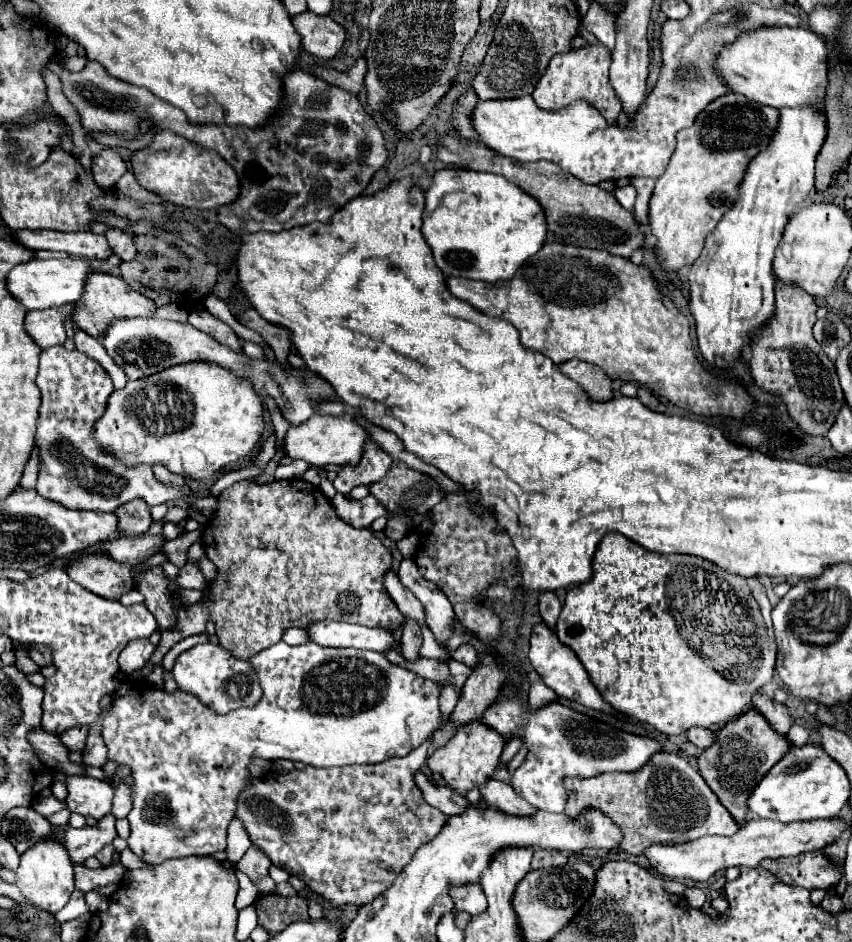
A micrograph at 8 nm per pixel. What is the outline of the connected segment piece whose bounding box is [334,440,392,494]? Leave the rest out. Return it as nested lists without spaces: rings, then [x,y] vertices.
[[[374,440],[364,446],[364,456],[360,458],[360,464],[356,468],[340,468],[334,488],[340,494],[348,494],[356,486],[370,486],[384,478],[384,474],[390,470],[392,458],[386,454]]]

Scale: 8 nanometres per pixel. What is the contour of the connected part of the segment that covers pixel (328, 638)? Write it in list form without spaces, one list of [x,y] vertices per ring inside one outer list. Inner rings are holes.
[[[322,620],[316,624],[308,624],[306,632],[310,642],[334,648],[362,648],[384,652],[396,642],[396,638],[386,630],[366,628],[340,620]]]

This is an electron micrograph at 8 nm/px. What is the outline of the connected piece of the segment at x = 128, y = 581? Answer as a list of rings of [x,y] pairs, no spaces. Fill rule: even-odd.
[[[100,554],[76,558],[72,564],[68,564],[66,572],[80,586],[88,588],[96,596],[104,596],[106,600],[118,600],[122,594],[134,588],[130,566],[116,564]]]

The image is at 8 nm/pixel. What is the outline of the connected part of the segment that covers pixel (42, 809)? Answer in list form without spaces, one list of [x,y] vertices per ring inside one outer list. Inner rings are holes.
[[[48,796],[48,798],[38,798],[38,800],[34,800],[34,804],[32,804],[42,816],[50,816],[50,814],[54,814],[54,812],[58,812],[58,810],[64,810],[64,808],[68,808],[66,806],[66,802],[60,802],[60,800],[56,800],[54,796]]]

